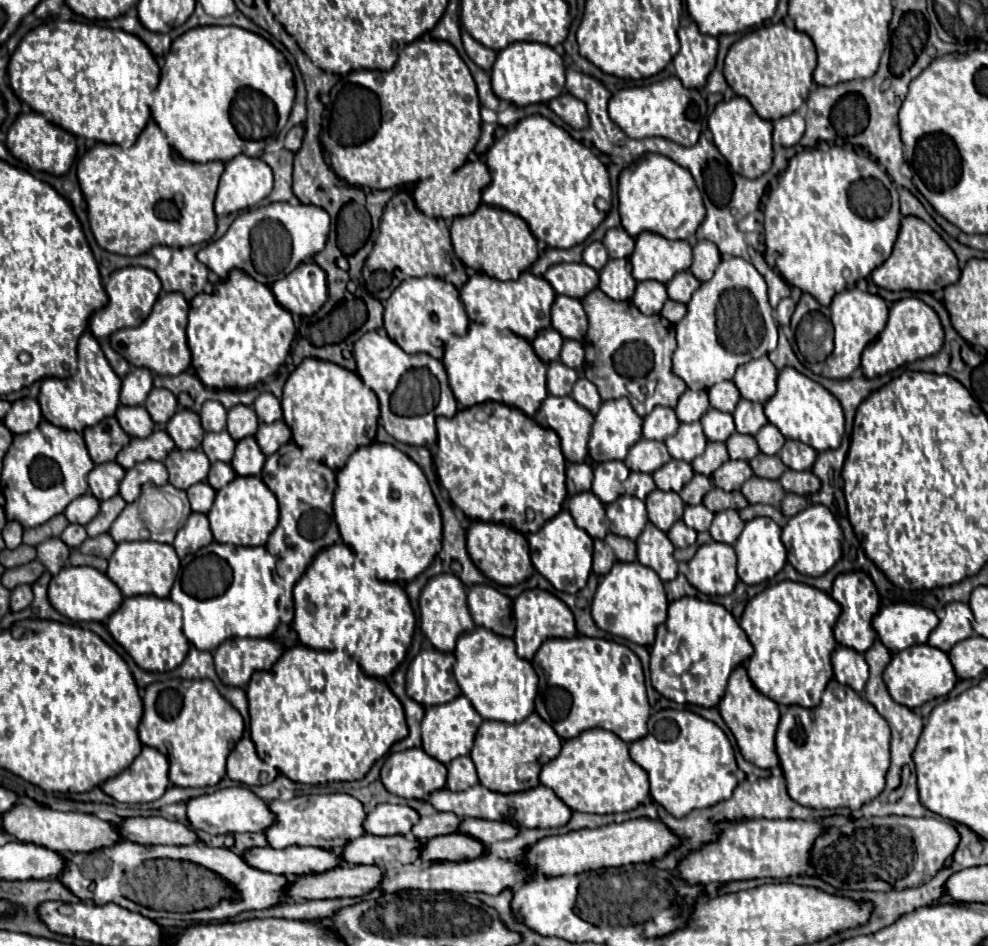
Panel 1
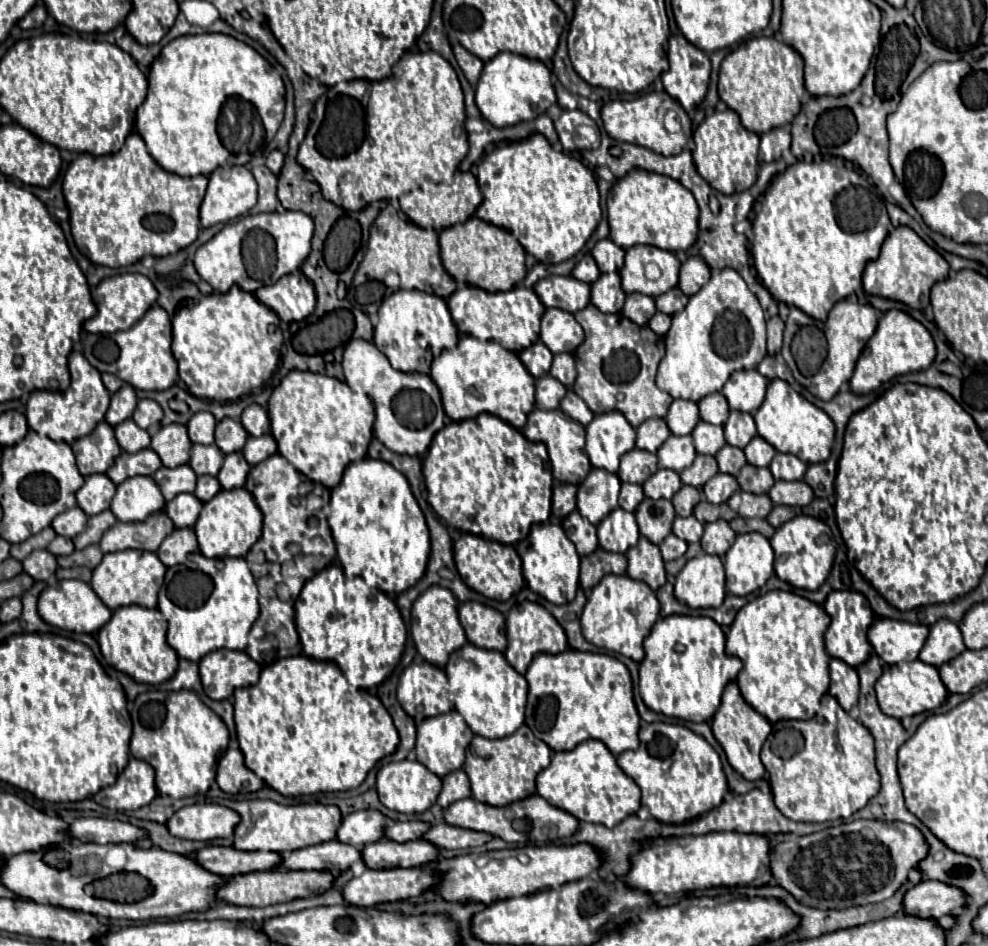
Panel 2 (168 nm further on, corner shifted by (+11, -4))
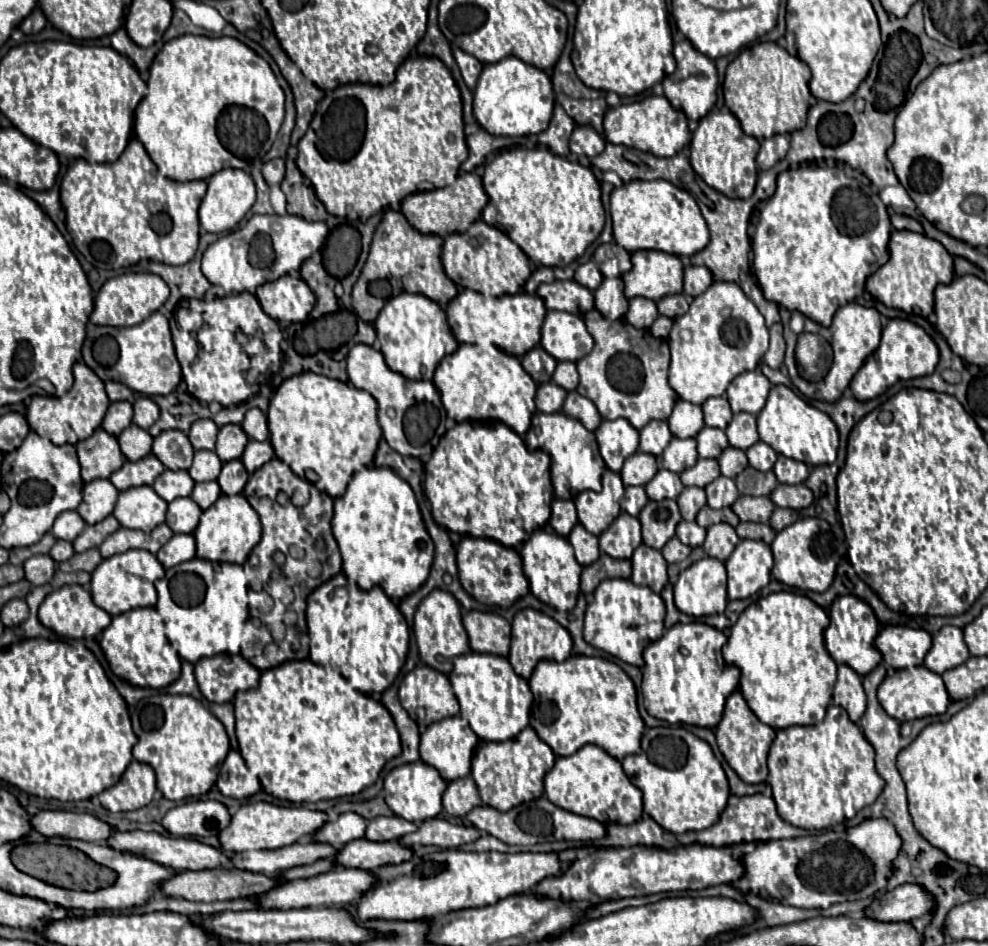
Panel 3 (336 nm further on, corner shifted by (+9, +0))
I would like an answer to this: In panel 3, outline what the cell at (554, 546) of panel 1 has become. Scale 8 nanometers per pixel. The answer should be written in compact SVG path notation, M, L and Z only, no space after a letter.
M551 526L535 530L527 542L519 548L521 560L523 560L523 572L529 580L531 592L545 604L557 608L557 610L573 610L579 594L579 576L583 566L577 562L575 552L571 550L571 544L565 536L555 534Z

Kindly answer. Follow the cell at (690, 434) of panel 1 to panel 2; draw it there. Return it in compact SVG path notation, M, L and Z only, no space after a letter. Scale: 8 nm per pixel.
M669 436L667 442L659 448L659 468L669 468L675 472L681 472L683 468L693 464L693 458L697 456L691 436Z

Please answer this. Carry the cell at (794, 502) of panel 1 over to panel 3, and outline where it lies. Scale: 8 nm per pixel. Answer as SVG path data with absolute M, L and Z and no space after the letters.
M775 508L773 514L771 514L771 528L773 530L783 530L785 526L793 524L797 518L799 518L799 512L797 510L791 510L791 508Z

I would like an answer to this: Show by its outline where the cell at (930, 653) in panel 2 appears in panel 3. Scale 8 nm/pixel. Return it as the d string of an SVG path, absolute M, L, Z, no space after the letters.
M943 626L933 634L933 646L925 656L925 666L937 674L963 664L969 658L969 650L963 642L963 630L957 626Z

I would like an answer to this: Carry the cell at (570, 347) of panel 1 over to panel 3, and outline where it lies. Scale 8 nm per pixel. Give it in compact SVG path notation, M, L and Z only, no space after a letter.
M557 362L553 382L563 386L567 392L575 390L577 384L579 384L579 372L577 372L575 362Z

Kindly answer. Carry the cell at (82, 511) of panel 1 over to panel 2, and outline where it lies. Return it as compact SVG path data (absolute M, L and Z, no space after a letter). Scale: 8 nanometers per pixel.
M71 508L71 510L65 510L61 512L55 520L53 520L53 530L59 534L59 536L65 536L65 538L75 538L83 528L85 528L85 522L87 522L87 516L81 508Z

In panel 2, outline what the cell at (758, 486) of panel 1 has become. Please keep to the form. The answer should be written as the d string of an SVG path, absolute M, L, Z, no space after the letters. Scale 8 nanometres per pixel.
M735 492L729 498L729 508L737 512L741 518L767 518L773 508L773 502L767 494L749 494L749 492Z

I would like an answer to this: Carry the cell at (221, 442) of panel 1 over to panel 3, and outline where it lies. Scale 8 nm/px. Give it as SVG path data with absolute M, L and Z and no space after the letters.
M195 450L193 464L189 468L189 474L195 482L207 482L207 480L217 480L221 472L223 462L213 450Z

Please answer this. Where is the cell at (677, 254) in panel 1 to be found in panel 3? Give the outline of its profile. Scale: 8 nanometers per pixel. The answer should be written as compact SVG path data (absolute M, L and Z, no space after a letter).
M637 250L631 254L633 268L623 274L625 296L659 300L683 290L683 264L677 256L659 250Z

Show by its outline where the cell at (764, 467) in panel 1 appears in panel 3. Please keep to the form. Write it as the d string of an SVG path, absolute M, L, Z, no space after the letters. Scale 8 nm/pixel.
M747 466L743 470L743 474L739 474L735 478L735 482L737 482L739 492L749 494L749 496L769 496L771 490L777 486L777 478L771 470L761 472L761 470L755 470L751 466Z

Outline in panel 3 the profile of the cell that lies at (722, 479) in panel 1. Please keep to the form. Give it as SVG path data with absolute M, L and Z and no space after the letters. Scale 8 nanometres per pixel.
M715 478L711 484L705 486L707 492L707 504L711 508L725 508L731 506L739 498L739 490L735 486L733 478Z

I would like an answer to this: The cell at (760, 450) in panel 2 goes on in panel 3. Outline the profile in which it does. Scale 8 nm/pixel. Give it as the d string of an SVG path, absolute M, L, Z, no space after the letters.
M757 442L755 446L751 446L747 450L747 458L749 458L749 464L761 472L767 472L773 468L775 460L777 460L777 452L765 444L765 442Z

